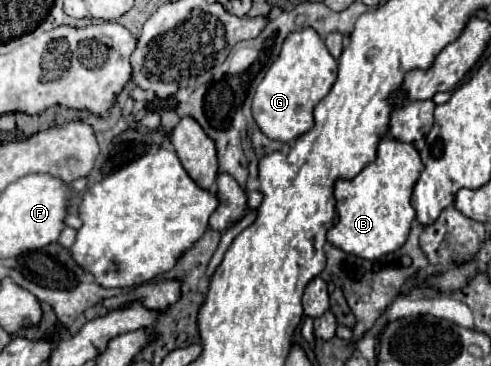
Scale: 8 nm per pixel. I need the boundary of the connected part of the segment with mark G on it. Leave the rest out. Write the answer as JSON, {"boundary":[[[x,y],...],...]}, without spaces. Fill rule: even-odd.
{"boundary":[[[305,27],[301,31],[293,31],[287,35],[279,57],[273,61],[273,65],[269,67],[267,75],[263,77],[263,81],[259,83],[255,97],[253,97],[253,119],[257,121],[259,129],[275,141],[293,141],[295,137],[307,133],[313,127],[313,109],[315,105],[329,93],[329,89],[333,87],[337,79],[337,61],[331,57],[331,53],[327,51],[323,39],[317,35],[317,31],[313,31],[311,27]]]}

